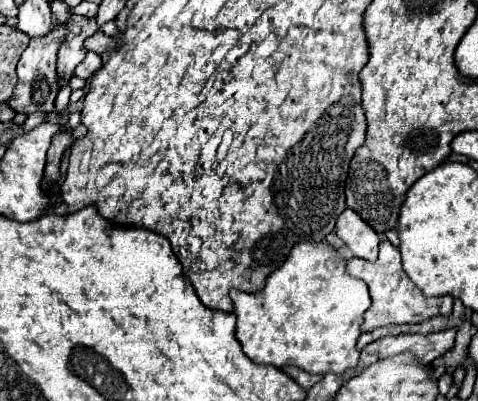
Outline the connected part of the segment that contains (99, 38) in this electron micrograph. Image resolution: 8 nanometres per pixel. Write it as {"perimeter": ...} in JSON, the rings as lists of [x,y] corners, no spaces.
{"perimeter":[[[98,30],[94,36],[86,40],[86,50],[92,50],[96,54],[104,54],[106,50],[112,50],[112,48],[116,48],[116,38],[106,36],[102,30]]]}

